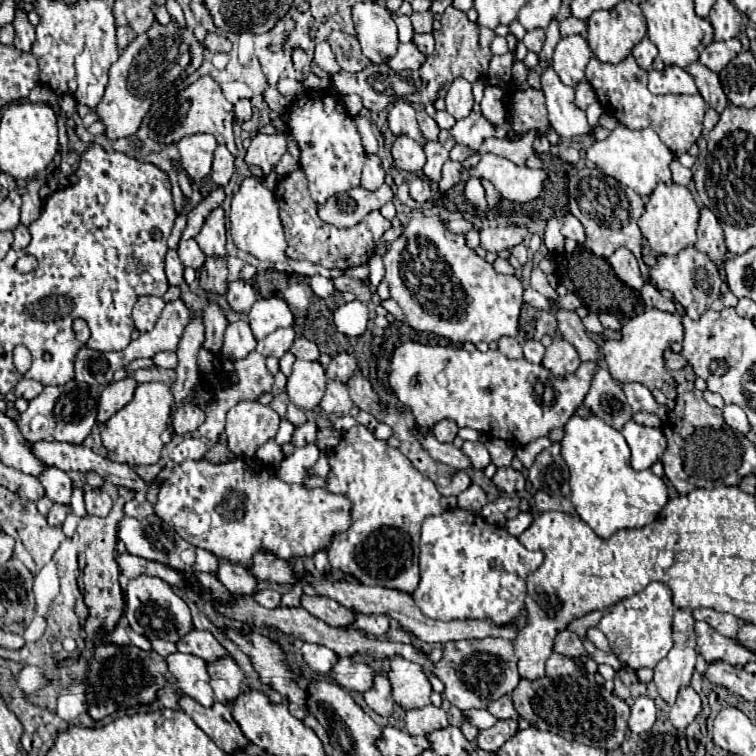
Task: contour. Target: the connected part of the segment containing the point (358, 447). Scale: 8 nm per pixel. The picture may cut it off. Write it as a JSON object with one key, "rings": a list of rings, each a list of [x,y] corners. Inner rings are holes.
{"rings":[[[357,424],[343,434],[341,442],[329,456],[329,474],[325,478],[323,490],[331,494],[341,494],[347,500],[351,500],[351,526],[343,532],[333,534],[331,548],[327,548],[331,568],[355,576],[361,584],[395,588],[413,594],[413,590],[419,584],[417,560],[419,560],[421,524],[427,516],[437,516],[443,512],[439,504],[441,494],[435,482],[417,472],[417,468],[411,464],[407,456],[401,454],[399,448],[391,448],[385,440],[375,438],[371,430]]]}

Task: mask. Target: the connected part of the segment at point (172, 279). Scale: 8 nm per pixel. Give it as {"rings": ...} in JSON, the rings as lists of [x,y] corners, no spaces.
{"rings":[[[169,250],[165,256],[165,274],[167,274],[167,280],[171,286],[183,284],[183,264],[175,250]]]}

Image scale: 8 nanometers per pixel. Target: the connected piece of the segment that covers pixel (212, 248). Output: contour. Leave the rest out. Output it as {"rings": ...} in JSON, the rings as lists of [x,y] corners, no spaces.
{"rings":[[[217,208],[209,214],[209,218],[205,220],[205,226],[195,236],[195,240],[201,246],[201,250],[205,252],[205,256],[219,256],[219,258],[227,256],[227,252],[225,252],[225,214],[223,214],[223,208]]]}

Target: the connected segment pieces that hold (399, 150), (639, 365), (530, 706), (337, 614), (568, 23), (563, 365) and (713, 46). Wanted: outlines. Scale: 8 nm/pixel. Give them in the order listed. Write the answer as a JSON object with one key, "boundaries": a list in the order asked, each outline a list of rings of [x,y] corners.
{"boundaries":[[[[399,136],[391,148],[393,160],[395,160],[395,168],[417,174],[423,166],[425,166],[425,152],[423,148],[419,148],[419,144],[415,144],[415,140],[407,138],[407,136]]],[[[655,308],[645,310],[643,314],[629,318],[619,332],[619,338],[603,338],[603,346],[601,346],[601,354],[605,358],[605,364],[611,372],[611,376],[615,380],[619,380],[621,384],[627,382],[639,382],[643,386],[647,386],[649,390],[657,390],[663,388],[663,384],[671,384],[677,386],[677,382],[673,380],[673,376],[669,374],[667,366],[665,366],[665,350],[673,344],[683,340],[683,324],[681,318],[669,312],[661,312]]],[[[583,674],[563,676],[563,678],[539,678],[539,680],[521,680],[513,690],[513,706],[517,714],[527,720],[531,726],[549,730],[569,740],[583,742],[601,750],[617,750],[625,740],[629,706],[617,698],[613,692],[607,692],[603,686],[587,680]]],[[[301,596],[301,606],[317,616],[319,620],[327,622],[327,624],[335,624],[335,626],[349,626],[355,619],[355,612],[353,610],[347,610],[343,608],[339,602],[331,600],[331,598],[325,598],[325,596]]],[[[567,18],[561,22],[561,36],[571,36],[571,34],[579,34],[579,36],[587,36],[587,24],[579,18]]],[[[555,338],[543,356],[543,366],[549,368],[549,372],[555,374],[557,378],[573,374],[579,368],[579,364],[581,364],[579,354],[563,338]]],[[[739,38],[723,40],[723,42],[711,42],[703,54],[699,56],[699,62],[705,64],[713,72],[721,72],[731,58],[735,58],[741,52],[741,42]]]]}

